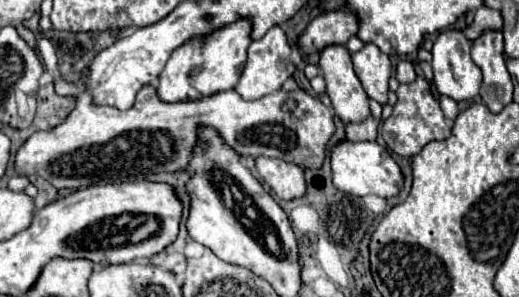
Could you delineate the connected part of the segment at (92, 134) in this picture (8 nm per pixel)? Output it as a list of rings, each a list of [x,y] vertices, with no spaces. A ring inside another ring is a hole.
[[[38,34],[38,46],[40,46],[40,56],[44,60],[44,66],[51,71],[54,77],[54,86],[57,94],[72,96],[76,99],[74,110],[66,116],[64,122],[50,130],[38,130],[34,132],[16,152],[16,174],[20,176],[42,176],[48,180],[54,188],[62,190],[82,190],[92,184],[106,184],[106,182],[116,182],[116,180],[128,180],[128,178],[138,178],[146,174],[158,174],[158,172],[178,172],[188,168],[190,154],[196,146],[196,128],[210,126],[220,132],[220,136],[226,140],[228,146],[232,146],[238,154],[242,156],[274,156],[282,158],[286,162],[292,162],[300,168],[320,168],[324,162],[324,152],[326,152],[326,142],[334,134],[334,116],[328,106],[324,106],[316,96],[310,96],[304,90],[278,90],[274,94],[262,96],[258,100],[246,102],[238,96],[234,90],[218,92],[208,98],[200,100],[188,100],[188,102],[176,102],[168,104],[162,102],[156,94],[156,88],[146,86],[138,92],[136,104],[122,112],[114,106],[98,106],[92,102],[92,96],[86,92],[83,83],[68,83],[62,78],[62,69],[58,65],[56,48],[52,42]]]

